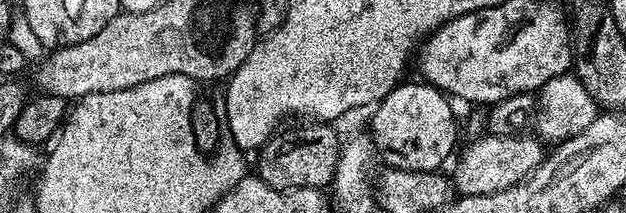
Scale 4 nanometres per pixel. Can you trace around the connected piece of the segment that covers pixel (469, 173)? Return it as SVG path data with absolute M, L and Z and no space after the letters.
M482 134L478 135L473 142L474 144L466 146L465 153L461 157L460 155L456 157L457 169L451 172L452 183L462 196L482 196L507 190L512 184L517 184L530 176L543 159L542 141L529 134L520 136Z

